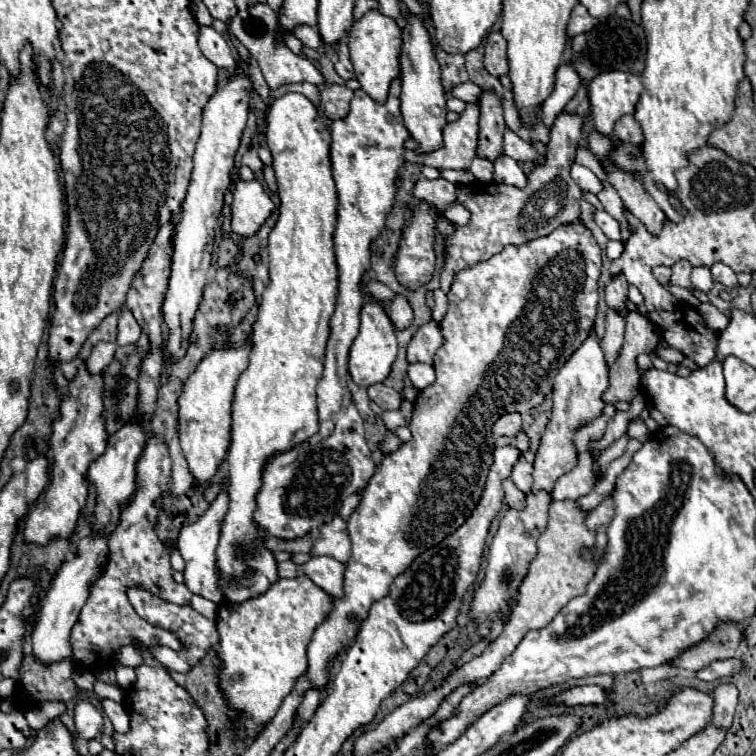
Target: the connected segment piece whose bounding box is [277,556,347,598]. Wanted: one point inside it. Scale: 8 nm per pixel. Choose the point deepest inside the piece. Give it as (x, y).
(327, 573)

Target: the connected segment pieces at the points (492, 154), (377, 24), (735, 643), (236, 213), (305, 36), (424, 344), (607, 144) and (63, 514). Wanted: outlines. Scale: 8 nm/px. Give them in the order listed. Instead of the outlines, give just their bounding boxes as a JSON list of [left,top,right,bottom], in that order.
[[477,92,503,160],[347,10,401,102],[671,624,743,670],[231,180,273,236],[295,28,323,50],[407,320,443,364],[589,132,613,160],[23,362,109,546]]

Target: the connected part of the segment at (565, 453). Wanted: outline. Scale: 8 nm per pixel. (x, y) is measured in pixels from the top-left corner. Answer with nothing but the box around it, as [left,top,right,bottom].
[533,332,609,492]

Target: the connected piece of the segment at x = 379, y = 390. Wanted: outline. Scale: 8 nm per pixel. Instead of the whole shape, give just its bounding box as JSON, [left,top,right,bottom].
[367,384,401,410]

